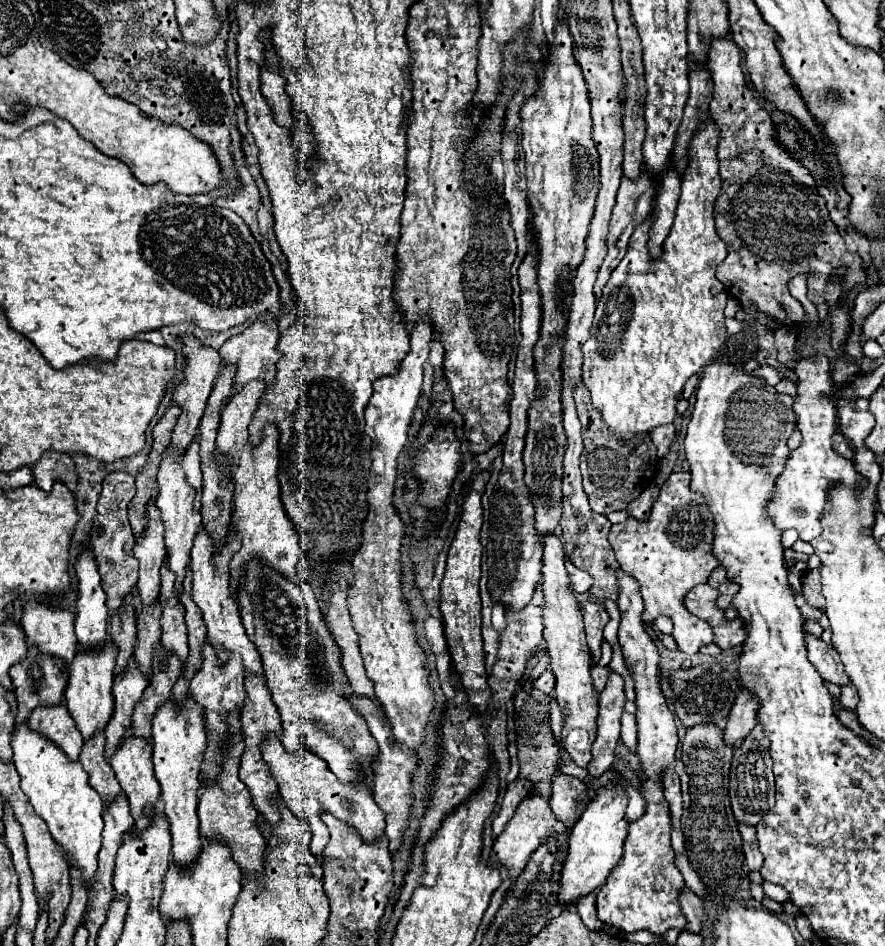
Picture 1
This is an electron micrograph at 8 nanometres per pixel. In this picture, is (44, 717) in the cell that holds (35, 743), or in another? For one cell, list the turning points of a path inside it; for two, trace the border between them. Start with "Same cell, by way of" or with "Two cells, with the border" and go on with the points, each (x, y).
Two cells, with the border (27, 723), (29, 730), (34, 730), (36, 733), (48, 738), (50, 743), (58, 746), (60, 751), (67, 755), (69, 760), (73, 762), (79, 761)

